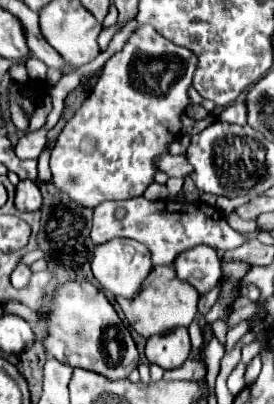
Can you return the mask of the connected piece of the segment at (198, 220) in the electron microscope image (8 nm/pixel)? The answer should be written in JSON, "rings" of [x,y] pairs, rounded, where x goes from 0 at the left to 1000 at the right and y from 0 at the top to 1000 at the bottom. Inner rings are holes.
{"rings":[[[489,488],[489,493],[460,493],[460,498],[380,498],[372,507],[358,507],[343,517],[343,537],[336,537],[336,597],[343,601],[380,601],[409,587],[467,587],[489,597],[526,601],[547,616],[547,631],[562,641],[562,656],[628,656],[628,646],[642,641],[642,631],[657,621],[679,621],[708,606],[759,606],[774,616],[796,621],[847,621],[876,606],[898,601],[898,587],[861,577],[832,552],[825,537],[796,522],[774,517],[766,507],[752,507],[752,517],[737,507],[693,507],[693,502],[650,502],[650,498],[540,498],[533,488]]]}

